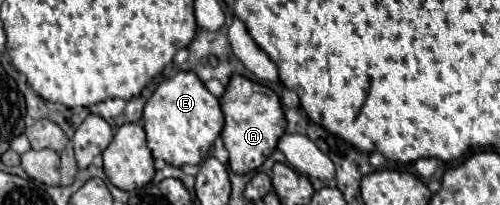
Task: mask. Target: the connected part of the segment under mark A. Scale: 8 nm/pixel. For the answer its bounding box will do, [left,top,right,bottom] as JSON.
[220,75,286,175]

